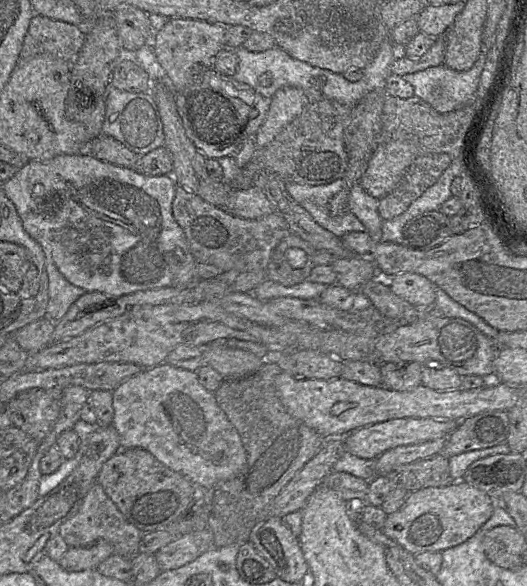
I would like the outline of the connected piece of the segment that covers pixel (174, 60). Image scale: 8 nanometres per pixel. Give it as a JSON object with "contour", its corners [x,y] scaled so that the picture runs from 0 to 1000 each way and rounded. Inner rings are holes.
{"contour":[[[324,31],[294,60],[294,94],[313,119],[330,157],[343,157],[376,142],[378,130],[404,116],[412,92],[425,84],[429,46],[389,34]]]}

